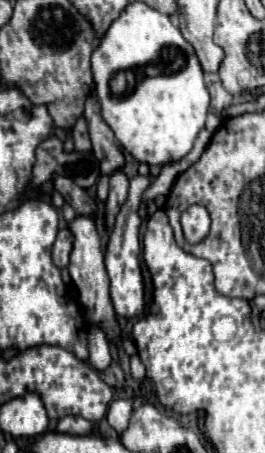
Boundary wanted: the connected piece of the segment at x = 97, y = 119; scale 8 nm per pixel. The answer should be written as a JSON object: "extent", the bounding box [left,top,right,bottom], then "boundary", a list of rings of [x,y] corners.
{"extent":[84,96,124,174],"boundary":[[[88,96],[86,104],[84,104],[84,118],[86,118],[88,130],[90,130],[94,156],[100,162],[102,174],[112,174],[114,170],[122,168],[124,156],[120,154],[120,150],[114,142],[114,132],[110,130],[110,126],[100,116],[100,102],[96,100],[96,96],[94,98]]]}

